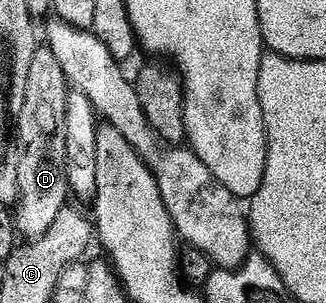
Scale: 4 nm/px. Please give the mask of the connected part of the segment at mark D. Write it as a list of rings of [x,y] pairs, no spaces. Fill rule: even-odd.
[[[39,45],[38,51],[32,56],[32,69],[28,72],[28,92],[26,93],[26,99],[24,100],[24,108],[20,112],[20,128],[18,129],[18,145],[22,148],[22,159],[20,160],[20,192],[21,196],[18,197],[16,203],[16,221],[18,223],[18,233],[23,239],[37,240],[43,238],[48,232],[48,228],[52,228],[52,224],[56,224],[56,220],[60,216],[60,212],[67,209],[68,203],[66,202],[72,198],[69,184],[69,164],[68,160],[68,140],[67,140],[67,122],[69,120],[69,98],[72,93],[72,87],[68,79],[66,79],[66,73],[64,68],[60,66],[60,60],[51,52],[49,45]]]

